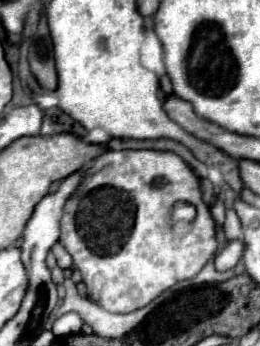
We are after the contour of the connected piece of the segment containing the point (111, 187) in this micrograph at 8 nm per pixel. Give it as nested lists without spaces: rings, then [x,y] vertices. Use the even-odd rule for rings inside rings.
[[[106,151],[84,169],[76,191],[64,205],[60,219],[60,245],[72,255],[74,267],[82,273],[82,281],[96,303],[120,303],[120,311],[130,313],[152,303],[172,285],[194,277],[216,253],[216,227],[208,205],[202,201],[198,177],[192,169],[170,151]],[[174,201],[194,201],[198,217],[192,225],[170,227],[168,213]]]

